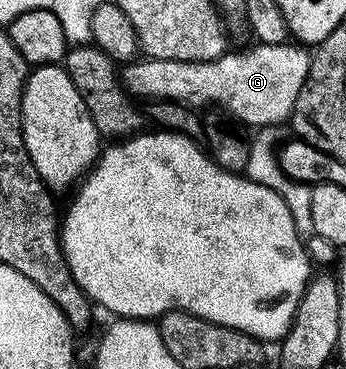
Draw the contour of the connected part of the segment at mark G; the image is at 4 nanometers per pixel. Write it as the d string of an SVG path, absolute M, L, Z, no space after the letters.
M258 42L254 46L248 51L227 51L216 60L136 60L123 67L122 84L136 98L174 100L195 108L219 106L252 128L283 125L282 122L291 117L298 94L309 76L311 51L292 42Z

